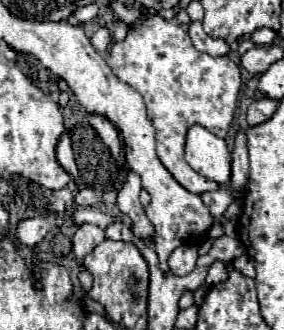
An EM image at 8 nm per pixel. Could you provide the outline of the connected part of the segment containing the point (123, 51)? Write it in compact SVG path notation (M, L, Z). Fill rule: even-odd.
M151 16L133 24L127 38L111 46L107 64L121 82L129 84L143 96L149 120L157 130L159 160L173 174L173 178L193 194L217 190L217 182L197 174L185 162L185 132L191 122L199 122L213 134L227 136L241 90L239 66L229 56L215 58L199 52L179 24L163 20L161 16Z

